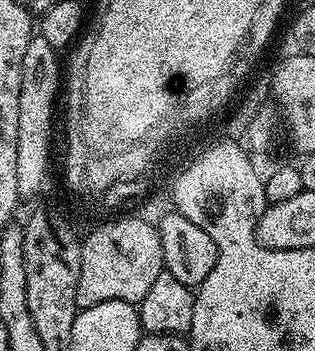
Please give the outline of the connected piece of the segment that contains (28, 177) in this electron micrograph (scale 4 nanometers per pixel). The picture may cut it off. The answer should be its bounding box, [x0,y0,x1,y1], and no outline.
[17,35,61,198]

